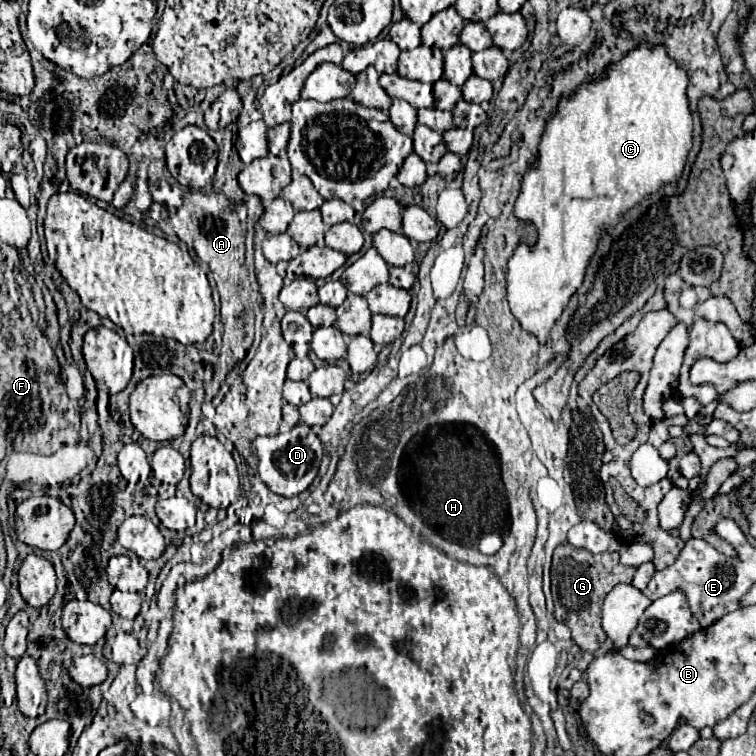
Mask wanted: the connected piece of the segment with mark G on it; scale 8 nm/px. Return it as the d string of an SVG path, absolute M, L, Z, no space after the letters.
M562 544L554 550L552 560L552 594L558 602L558 606L564 608L564 622L572 630L572 640L588 652L596 652L604 640L606 632L602 630L600 622L600 606L604 604L604 596L620 584L632 584L632 578L636 574L634 566L624 566L620 562L618 552L604 552L604 554L592 554L584 548L574 548L570 544Z

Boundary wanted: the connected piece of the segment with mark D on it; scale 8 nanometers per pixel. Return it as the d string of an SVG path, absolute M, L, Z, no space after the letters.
M304 422L296 424L286 434L256 438L254 440L254 448L256 448L256 456L258 458L247 458L246 462L255 471L257 471L258 466L257 473L260 476L260 480L274 494L280 494L284 498L298 496L312 484L312 480L318 474L318 466L320 466L320 460L322 460L322 442L312 432L312 428L306 426Z

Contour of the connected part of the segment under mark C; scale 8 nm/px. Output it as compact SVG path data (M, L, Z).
M644 40L622 60L608 64L604 78L582 82L570 96L560 96L556 110L546 120L536 162L526 172L514 204L514 216L520 222L534 224L538 240L536 244L520 242L514 248L506 274L510 312L522 330L536 336L542 346L550 344L552 326L560 320L572 294L584 284L586 270L600 244L600 232L616 226L630 208L656 194L662 186L674 186L682 178L694 130L686 88L688 74L668 56L666 46Z

